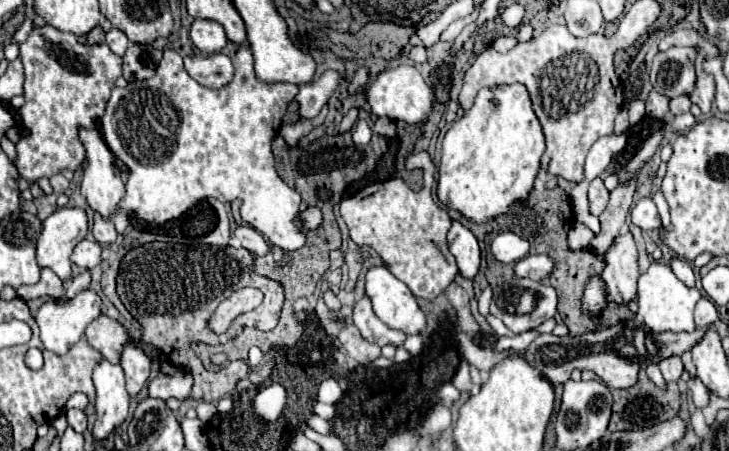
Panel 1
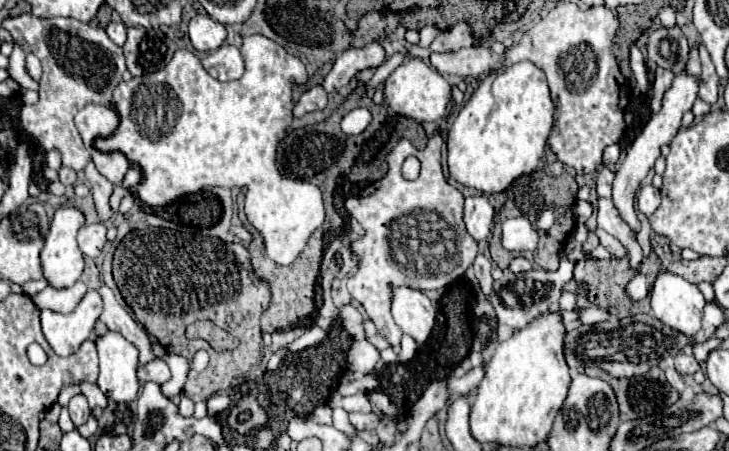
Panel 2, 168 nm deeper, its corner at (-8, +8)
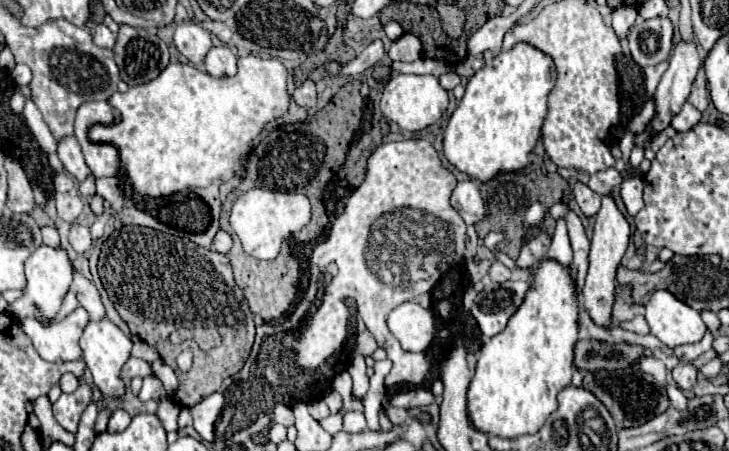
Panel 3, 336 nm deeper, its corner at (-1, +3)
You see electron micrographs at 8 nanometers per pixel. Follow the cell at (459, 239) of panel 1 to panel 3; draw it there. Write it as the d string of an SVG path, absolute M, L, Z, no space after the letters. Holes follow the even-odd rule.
M476 180L458 182L452 192L452 208L462 216L468 226L474 226L476 222L480 222L480 218L484 218L486 210Z

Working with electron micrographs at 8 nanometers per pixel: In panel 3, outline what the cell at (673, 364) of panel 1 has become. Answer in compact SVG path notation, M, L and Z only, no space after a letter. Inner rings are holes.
M678 364L672 370L672 378L676 380L676 384L682 390L692 390L692 386L696 384L696 376L698 376L698 370L694 366L690 366L690 364Z

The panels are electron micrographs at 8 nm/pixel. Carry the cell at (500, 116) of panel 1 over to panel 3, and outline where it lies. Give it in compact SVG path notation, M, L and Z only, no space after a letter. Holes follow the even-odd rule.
M518 44L508 52L500 52L492 62L484 64L482 70L478 70L466 84L466 94L458 102L458 108L448 120L448 126L444 130L444 156L446 160L460 172L468 174L474 180L488 182L488 178L494 178L500 172L516 172L520 168L528 166L528 156L532 154L538 138L540 128L546 118L546 104L550 88L554 86L554 62L544 52L536 50L530 44Z

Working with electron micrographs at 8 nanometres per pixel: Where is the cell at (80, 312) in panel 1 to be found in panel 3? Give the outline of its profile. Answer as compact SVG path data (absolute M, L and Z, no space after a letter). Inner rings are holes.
M82 306L70 312L62 322L52 322L48 326L36 318L20 320L20 326L32 340L36 352L48 362L68 362L82 358L78 340L86 324L88 312Z

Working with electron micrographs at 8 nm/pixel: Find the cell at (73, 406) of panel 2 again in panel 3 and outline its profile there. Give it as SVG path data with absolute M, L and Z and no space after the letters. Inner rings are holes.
M80 382L80 388L72 394L62 394L58 398L58 402L52 406L56 420L68 430L68 432L76 432L78 430L78 420L80 414L84 412L84 408L92 402L92 390L88 384Z

